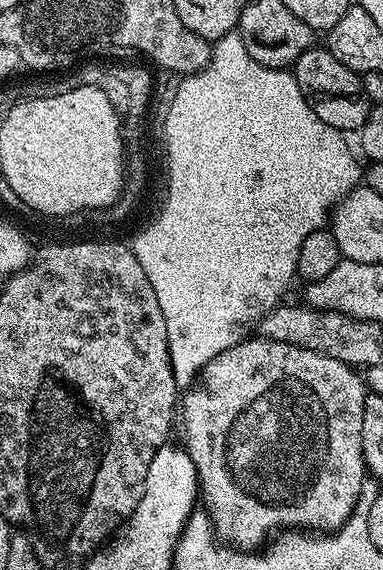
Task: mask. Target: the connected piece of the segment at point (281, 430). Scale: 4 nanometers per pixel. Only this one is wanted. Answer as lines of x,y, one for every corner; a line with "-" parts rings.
253,335
235,347
215,355
215,359
211,359
201,370
199,383
184,390
179,401
179,429
181,425
185,432
183,448
189,452
195,463
204,512
209,514
209,519
213,522
214,534
224,544
241,551
253,551
264,546
274,531
336,531
347,523
347,519
356,510
362,487
367,484
363,455
363,407
367,388
365,389
360,376
362,374
354,366
339,363
339,359
331,359
331,355
319,355
319,351
307,351
307,347
297,347
291,343

